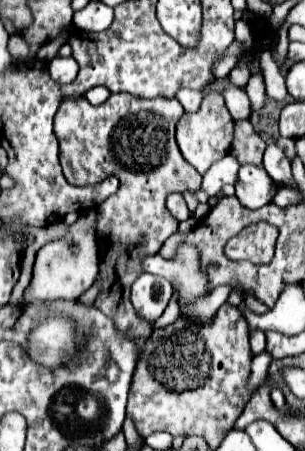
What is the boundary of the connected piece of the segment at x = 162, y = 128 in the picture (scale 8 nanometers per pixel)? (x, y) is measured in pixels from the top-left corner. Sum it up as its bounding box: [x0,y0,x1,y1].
[54,92,202,354]

